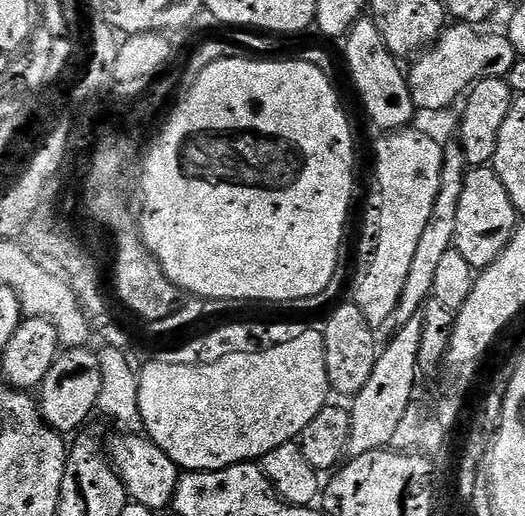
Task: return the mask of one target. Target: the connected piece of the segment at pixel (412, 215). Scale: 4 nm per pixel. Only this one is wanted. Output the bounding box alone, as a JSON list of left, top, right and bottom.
[350,125,444,329]

